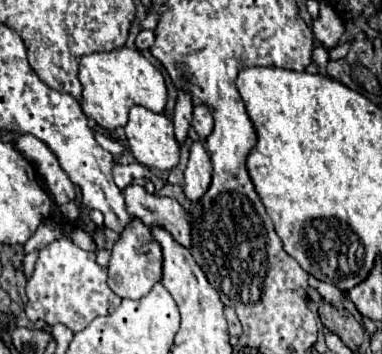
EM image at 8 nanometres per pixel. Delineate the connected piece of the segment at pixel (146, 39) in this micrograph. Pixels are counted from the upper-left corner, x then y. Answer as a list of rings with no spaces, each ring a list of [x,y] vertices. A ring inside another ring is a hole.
[[[143,31],[143,33],[139,33],[137,39],[135,39],[135,47],[137,47],[139,51],[145,51],[145,49],[149,49],[149,47],[153,45],[153,41],[155,41],[155,33],[153,33],[153,31]]]

